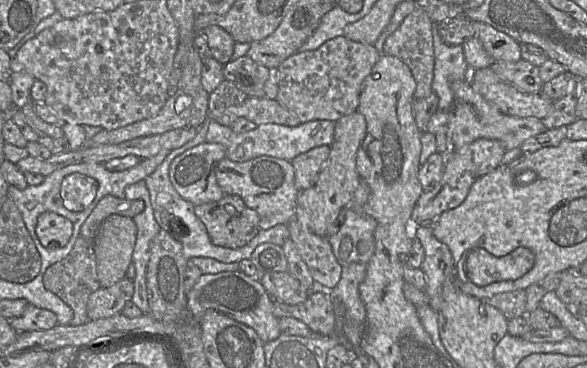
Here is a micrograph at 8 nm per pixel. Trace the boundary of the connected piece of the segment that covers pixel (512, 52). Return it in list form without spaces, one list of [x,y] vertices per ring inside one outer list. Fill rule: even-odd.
[[[473,21],[473,29],[475,32],[474,37],[481,41],[487,54],[495,61],[503,60],[508,62],[517,62],[521,59],[520,43],[518,43],[509,35],[498,31],[489,24],[479,21]]]

